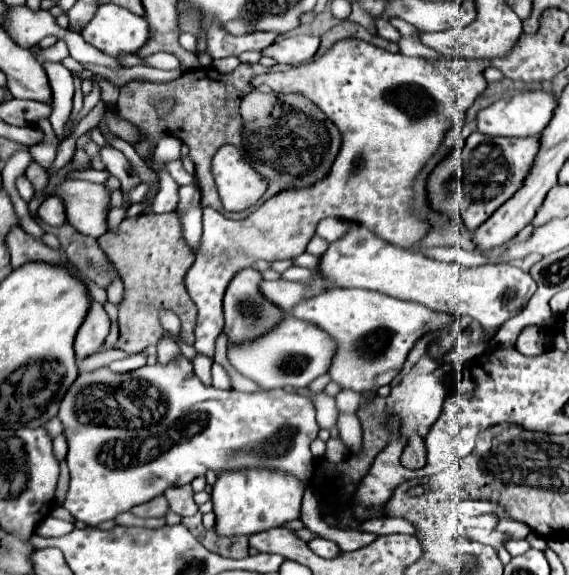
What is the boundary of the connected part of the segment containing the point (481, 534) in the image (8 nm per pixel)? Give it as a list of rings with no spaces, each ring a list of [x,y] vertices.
[[[476,530],[476,536],[472,536],[472,540],[478,540],[482,544],[490,544],[494,548],[500,548],[504,544],[504,540],[508,540],[508,538],[510,538],[508,534],[502,534],[498,530],[492,530],[492,532],[488,532],[488,530]]]

